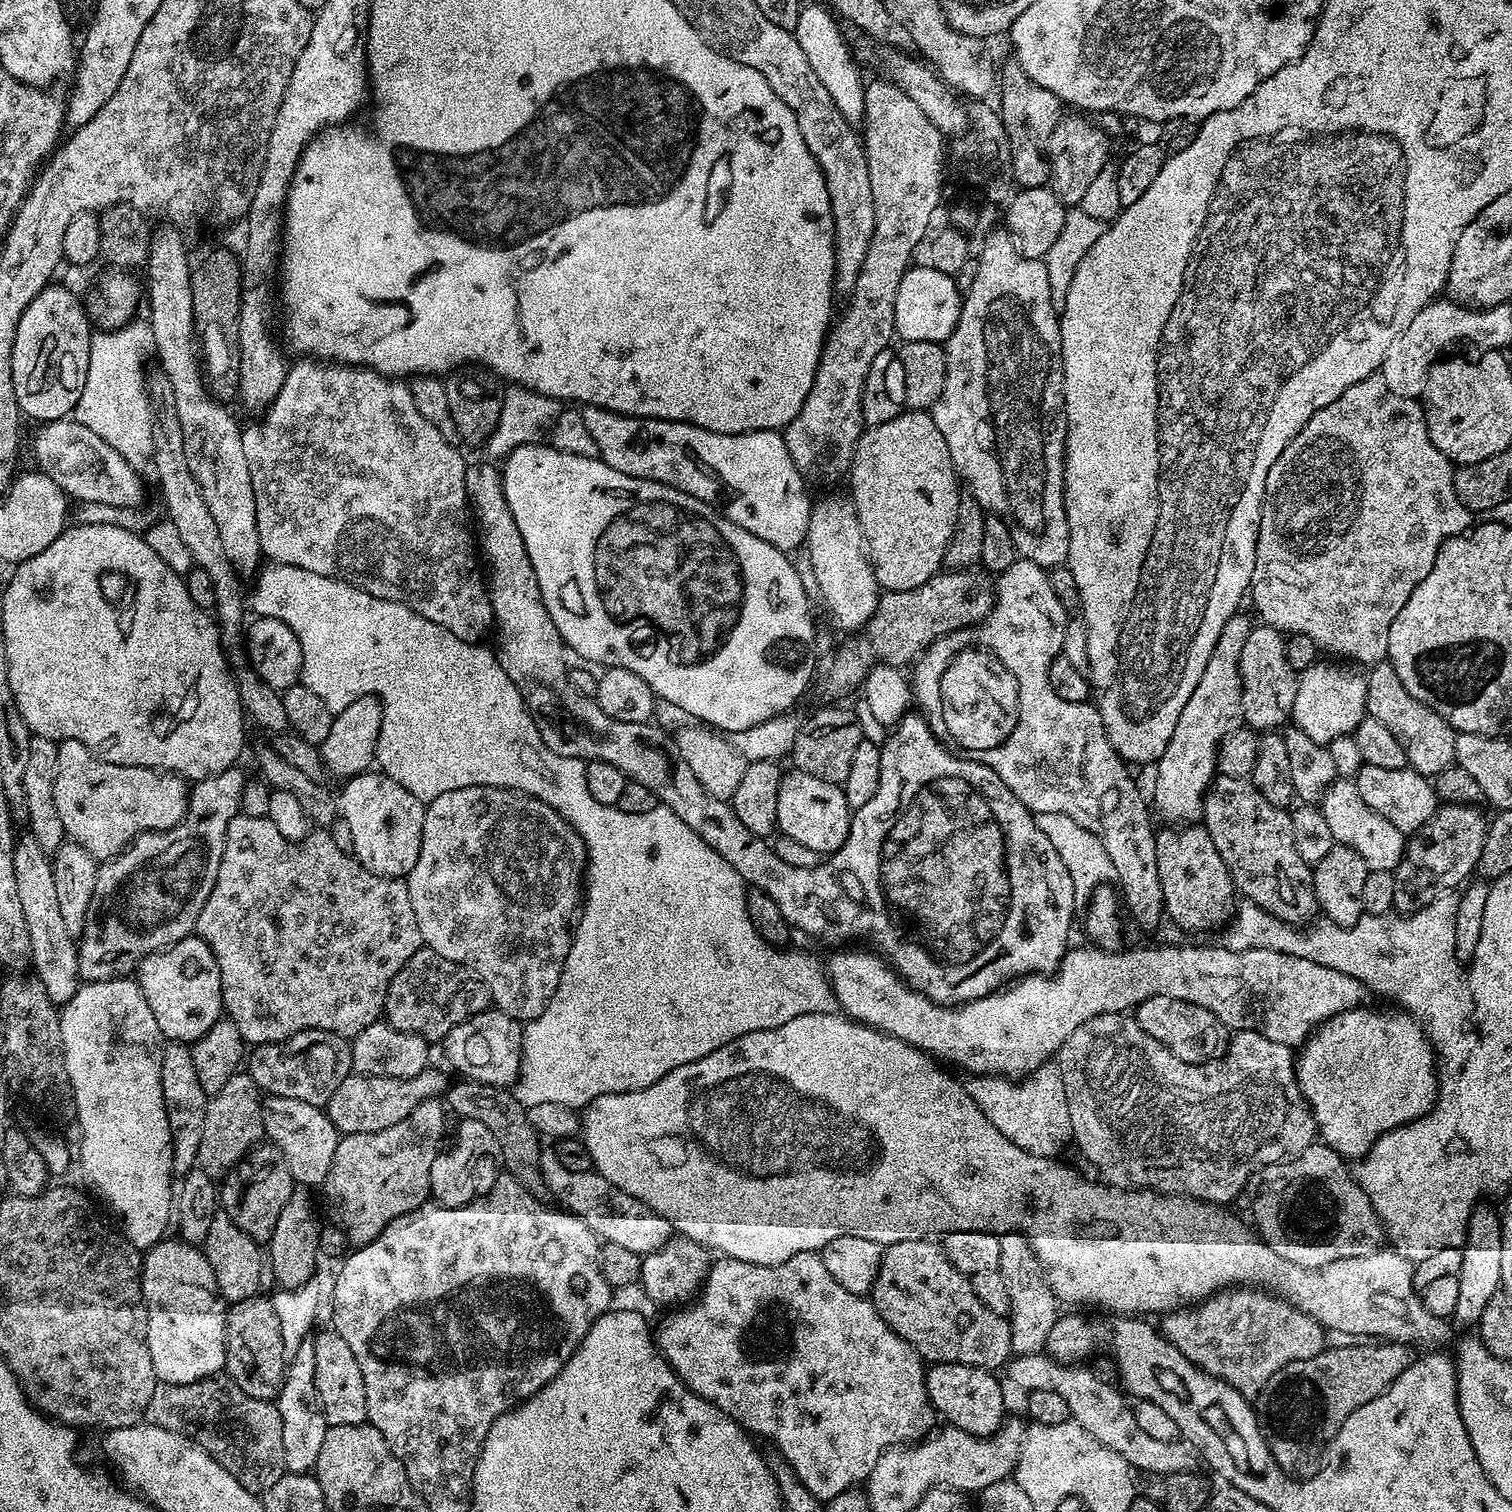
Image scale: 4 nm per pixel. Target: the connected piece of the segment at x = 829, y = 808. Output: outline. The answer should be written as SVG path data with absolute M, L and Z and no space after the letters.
M785 771L780 777L777 829L783 835L794 838L794 842L802 842L802 846L809 850L821 854L837 852L846 842L850 823L850 809L843 787L826 782L822 778L814 778L814 774L791 771Z

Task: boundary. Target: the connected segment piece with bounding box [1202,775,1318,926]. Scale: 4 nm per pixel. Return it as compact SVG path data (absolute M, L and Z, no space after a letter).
M1217 775L1204 793L1202 819L1202 826L1214 842L1214 850L1218 850L1222 862L1226 862L1226 870L1232 875L1235 891L1243 899L1256 904L1263 912L1286 925L1304 926L1315 917L1312 915L1317 915L1316 895L1311 886L1312 868L1302 862L1294 850L1292 818L1285 809L1266 802L1266 798L1262 798L1259 790L1247 779Z

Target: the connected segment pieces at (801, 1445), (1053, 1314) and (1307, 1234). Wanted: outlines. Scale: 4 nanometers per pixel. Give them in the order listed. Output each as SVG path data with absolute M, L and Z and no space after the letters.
M820 1252L794 1254L794 1258L781 1264L747 1264L741 1260L727 1258L720 1258L717 1261L717 1264L715 1261L709 1267L708 1279L705 1280L698 1299L689 1303L683 1310L673 1311L676 1313L665 1318L660 1332L658 1328L660 1353L668 1359L677 1376L691 1392L697 1392L702 1399L721 1408L749 1433L757 1432L758 1435L765 1436L775 1451L779 1452L785 1462L792 1467L802 1486L806 1486L806 1490L810 1490L810 1494L814 1494L817 1500L830 1501L847 1488L867 1481L878 1458L887 1448L919 1442L933 1431L934 1409L928 1400L924 1381L925 1361L920 1359L919 1354L893 1328L887 1326L876 1312L871 1299L850 1294L850 1290L842 1290L842 1286L838 1286L838 1282L830 1278L830 1272L822 1262Z
M1006 1232L1000 1236L999 1272L1005 1286L1008 1287L1008 1308L1012 1311L1012 1318L1010 1317L1011 1351L1016 1354L1035 1353L1038 1348L1038 1337L1058 1317L1058 1310L1056 1310L1058 1302L1047 1284L1038 1275L1026 1251L1025 1241L1015 1232Z
M1320 1142L1315 1143L1296 1157L1293 1155L1283 1162L1257 1167L1246 1180L1248 1208L1252 1211L1251 1223L1260 1239L1282 1258L1303 1268L1321 1268L1323 1264L1338 1258L1355 1256L1361 1246L1367 1245L1364 1244L1367 1240L1382 1236L1382 1225L1376 1218L1376 1211L1368 1195L1356 1183L1353 1173L1344 1169L1345 1161L1332 1148Z

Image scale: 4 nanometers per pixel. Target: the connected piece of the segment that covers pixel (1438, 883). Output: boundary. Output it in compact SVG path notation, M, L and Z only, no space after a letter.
M1463 804L1437 807L1432 821L1407 841L1404 856L1394 873L1396 889L1392 906L1397 913L1407 914L1417 908L1429 908L1441 899L1439 896L1443 892L1456 887L1459 889L1475 873L1486 831L1486 818L1484 820L1476 810Z

